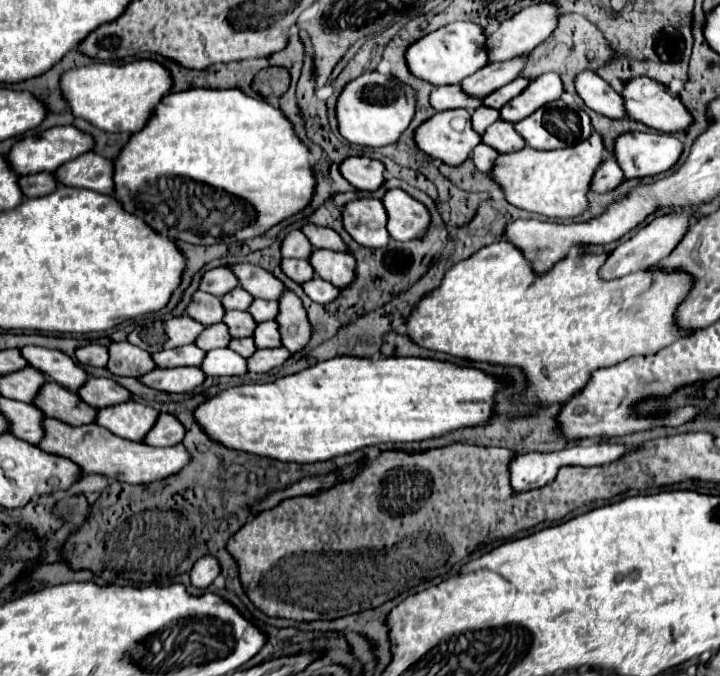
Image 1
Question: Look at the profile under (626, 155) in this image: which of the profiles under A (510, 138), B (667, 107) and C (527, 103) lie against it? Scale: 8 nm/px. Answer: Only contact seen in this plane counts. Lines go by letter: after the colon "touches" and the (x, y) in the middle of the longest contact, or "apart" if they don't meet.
A: apart
B: touches (669, 133)
C: apart

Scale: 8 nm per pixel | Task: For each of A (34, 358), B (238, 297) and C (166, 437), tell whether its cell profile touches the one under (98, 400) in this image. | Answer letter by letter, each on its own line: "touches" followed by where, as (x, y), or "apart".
A: touches (83, 384)
B: apart
C: apart

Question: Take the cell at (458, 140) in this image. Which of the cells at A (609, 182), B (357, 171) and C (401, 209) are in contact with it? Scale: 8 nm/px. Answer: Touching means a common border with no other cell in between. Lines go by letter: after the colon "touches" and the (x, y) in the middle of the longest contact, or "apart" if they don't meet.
A: apart
B: apart
C: apart

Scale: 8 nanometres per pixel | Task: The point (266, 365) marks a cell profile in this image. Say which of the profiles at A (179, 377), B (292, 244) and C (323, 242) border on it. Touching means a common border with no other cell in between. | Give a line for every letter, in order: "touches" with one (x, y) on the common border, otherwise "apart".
A: apart
B: apart
C: apart

